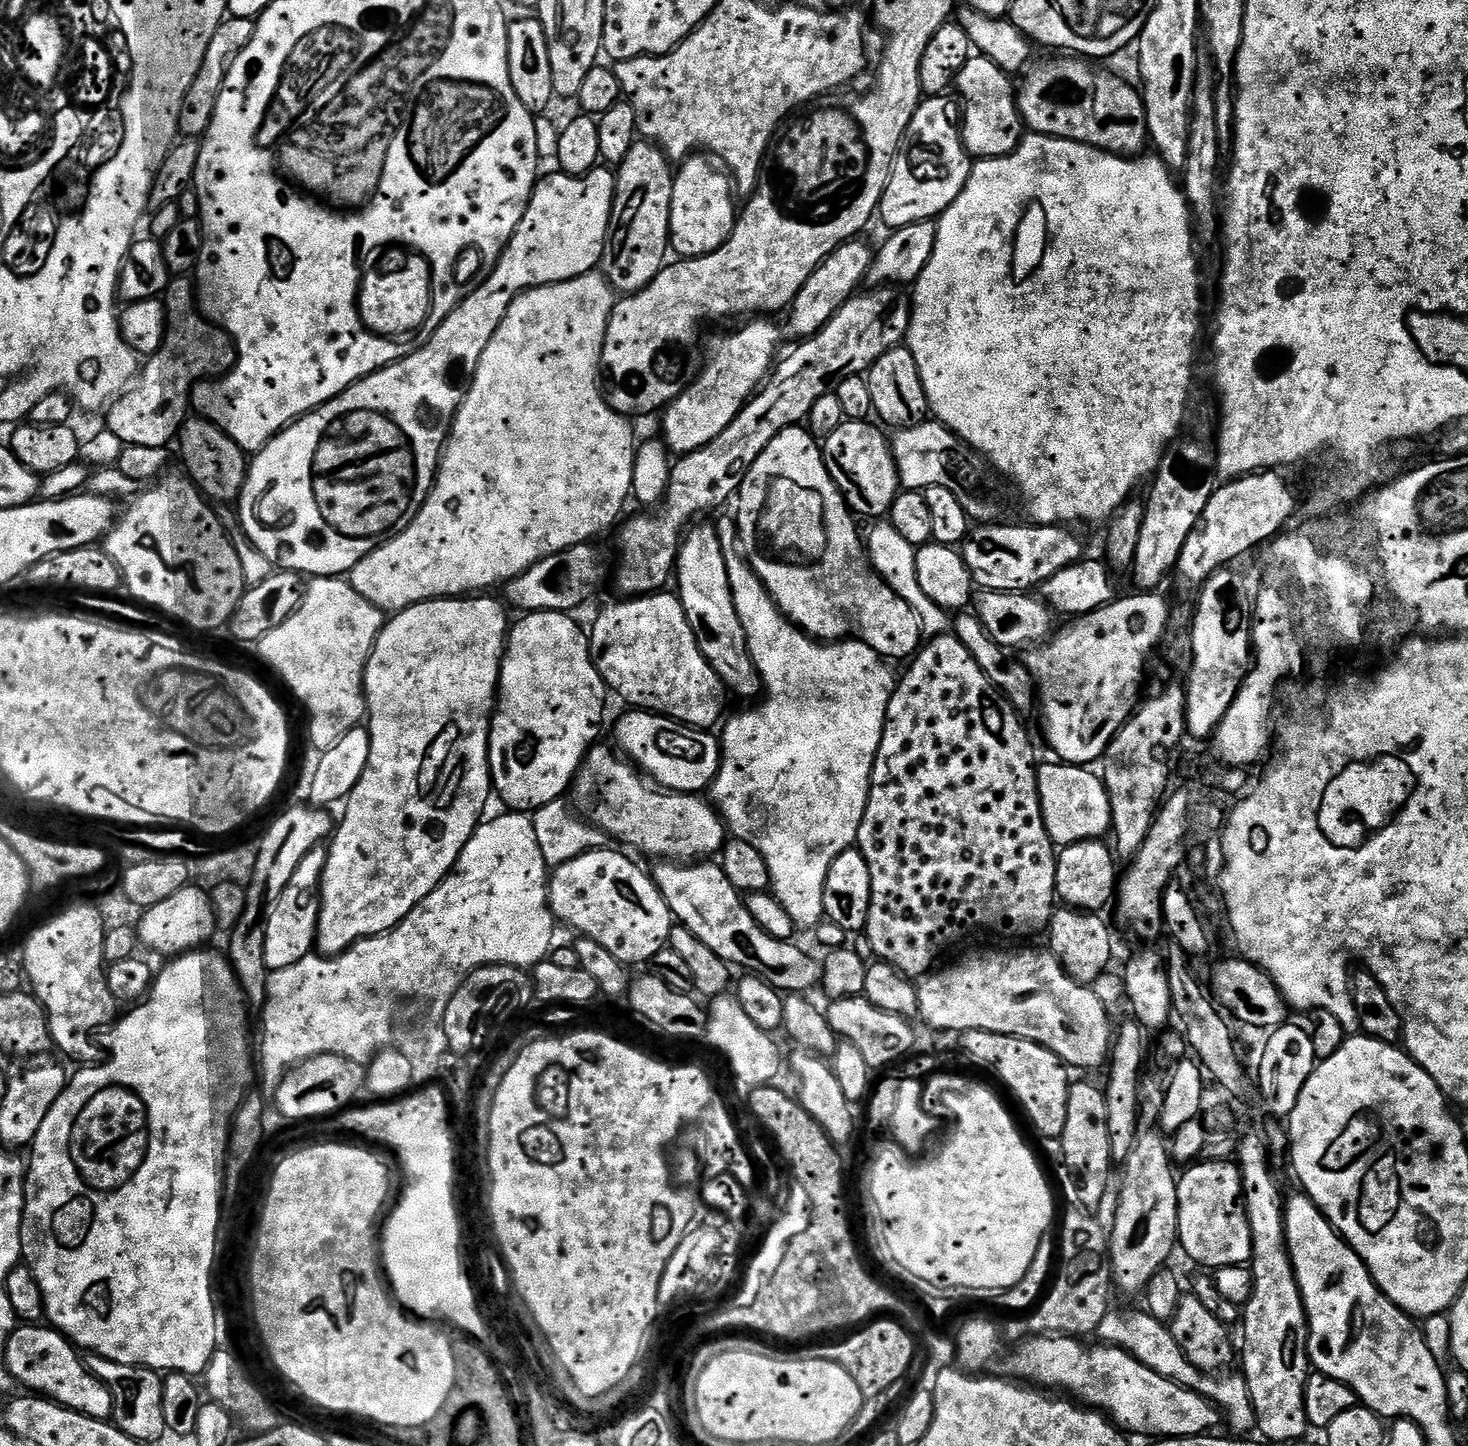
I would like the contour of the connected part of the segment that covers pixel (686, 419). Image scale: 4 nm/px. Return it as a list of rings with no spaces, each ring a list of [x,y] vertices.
[[[752,318],[737,332],[716,336],[708,344],[708,361],[689,383],[688,389],[668,405],[664,416],[662,439],[676,454],[687,454],[714,442],[745,404],[756,395],[777,363],[780,332],[768,318]]]

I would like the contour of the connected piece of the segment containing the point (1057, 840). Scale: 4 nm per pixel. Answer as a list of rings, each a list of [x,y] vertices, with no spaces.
[[[1051,763],[1039,765],[1036,781],[1042,818],[1046,822],[1052,843],[1065,848],[1083,840],[1107,837],[1112,832],[1112,807],[1103,779],[1079,764]]]

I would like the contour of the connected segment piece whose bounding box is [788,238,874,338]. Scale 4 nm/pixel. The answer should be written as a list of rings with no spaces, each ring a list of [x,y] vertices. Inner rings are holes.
[[[853,238],[848,243],[838,246],[831,254],[821,262],[806,278],[802,290],[792,299],[790,313],[792,317],[788,320],[788,328],[796,335],[796,338],[807,338],[813,336],[826,322],[830,322],[840,307],[852,296],[857,295],[860,283],[865,283],[868,271],[872,265],[874,255],[873,245],[863,244],[863,239]],[[857,287],[857,288],[856,288]]]

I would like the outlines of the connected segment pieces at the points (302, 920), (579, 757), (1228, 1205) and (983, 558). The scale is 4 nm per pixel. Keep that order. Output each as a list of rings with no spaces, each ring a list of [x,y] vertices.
[[[321,846],[310,850],[310,854],[306,854],[306,858],[298,862],[298,870],[294,870],[290,882],[286,882],[282,898],[278,898],[278,902],[270,910],[264,939],[269,973],[286,970],[286,966],[294,966],[294,962],[306,958],[313,951],[320,917],[320,875],[324,872],[327,857],[327,847]]]
[[[530,612],[519,617],[521,620],[511,625],[504,650],[504,660],[500,664],[500,682],[496,697],[496,711],[492,714],[492,729],[488,735],[488,768],[492,772],[492,786],[495,795],[501,796],[508,803],[507,807],[513,812],[532,814],[538,808],[561,799],[571,789],[572,781],[580,763],[584,761],[590,746],[601,739],[600,723],[604,720],[604,692],[606,685],[596,669],[594,653],[590,647],[590,636],[572,621],[573,617],[567,612]]]
[[[1197,1162],[1187,1169],[1185,1176],[1179,1177],[1176,1189],[1178,1190],[1178,1237],[1179,1247],[1196,1264],[1201,1264],[1201,1269],[1215,1270],[1229,1268],[1230,1266],[1244,1266],[1252,1259],[1252,1235],[1248,1211],[1244,1208],[1244,1190],[1240,1169],[1235,1163],[1229,1164],[1204,1164]]]
[[[992,522],[987,526],[973,527],[969,531],[968,539],[962,545],[964,565],[968,567],[968,572],[972,575],[973,581],[981,589],[989,592],[1028,592],[1029,590],[1036,590],[1043,586],[1051,576],[1058,574],[1058,570],[1069,568],[1071,564],[1077,563],[1085,555],[1079,538],[1067,527],[1042,524],[1023,528],[1020,524],[1004,523]]]

